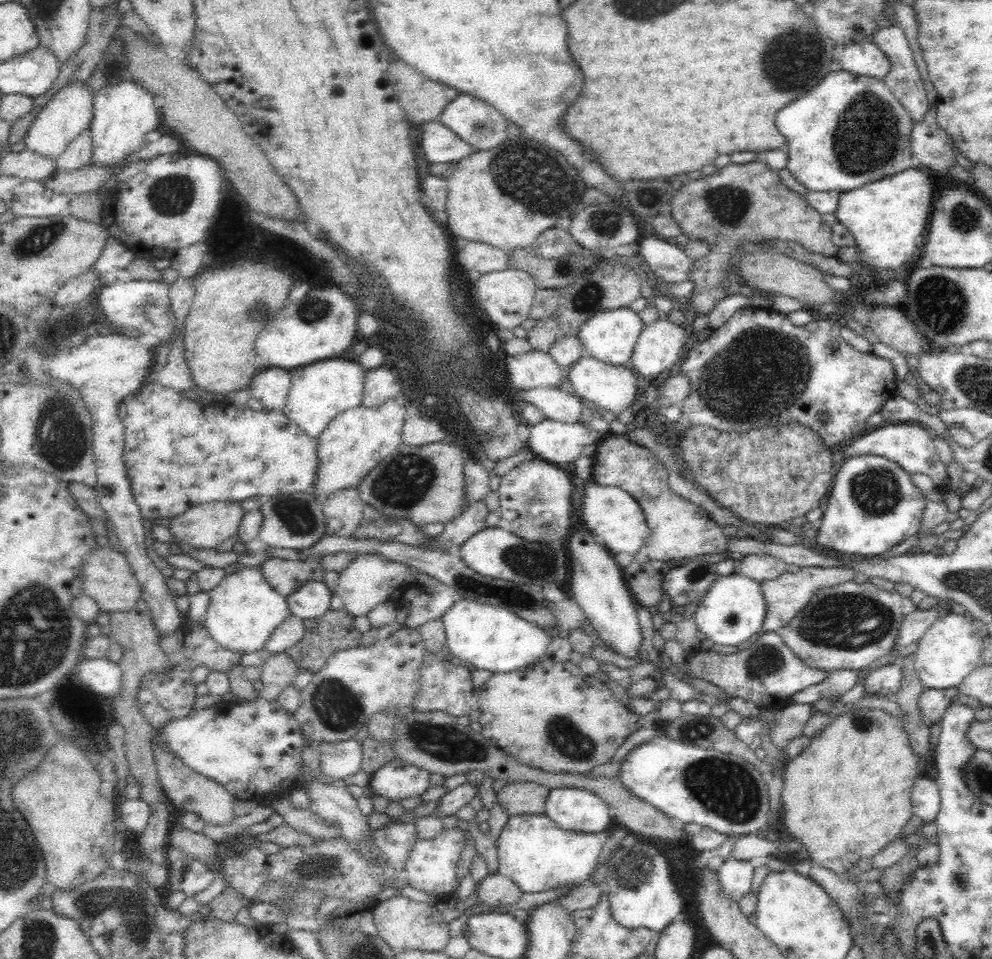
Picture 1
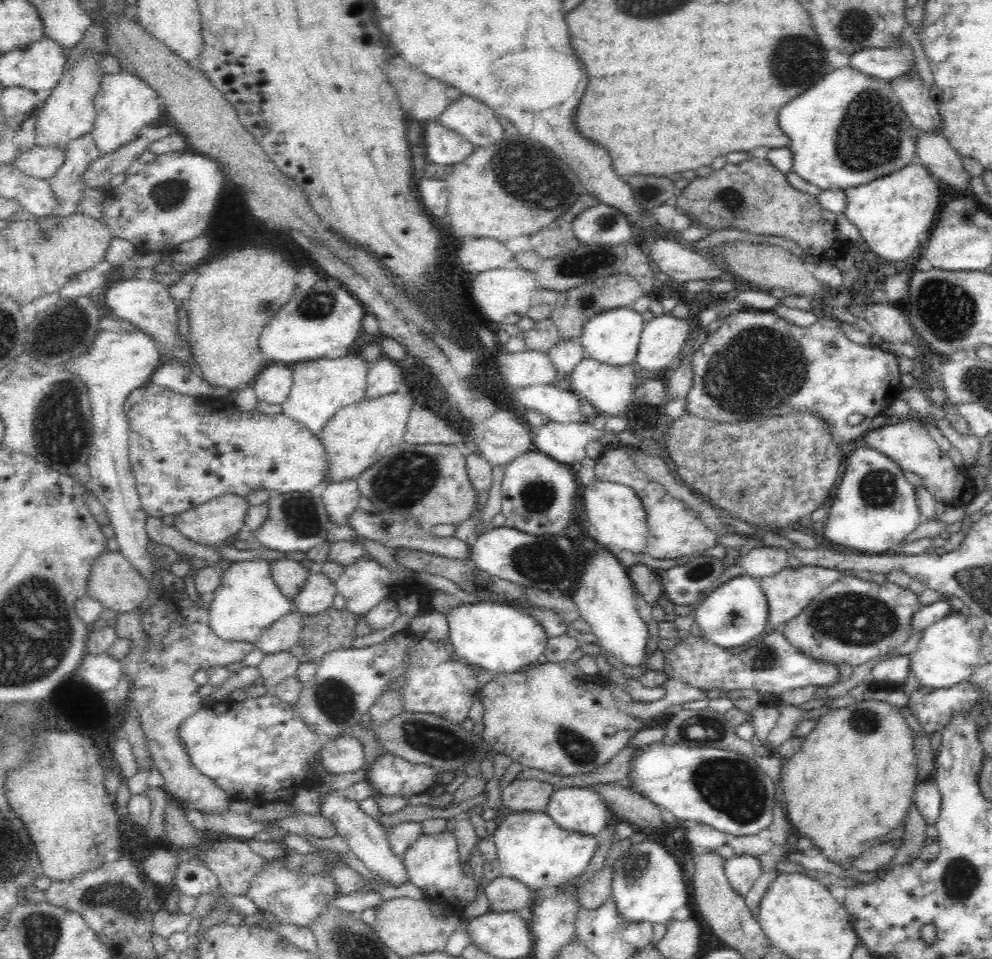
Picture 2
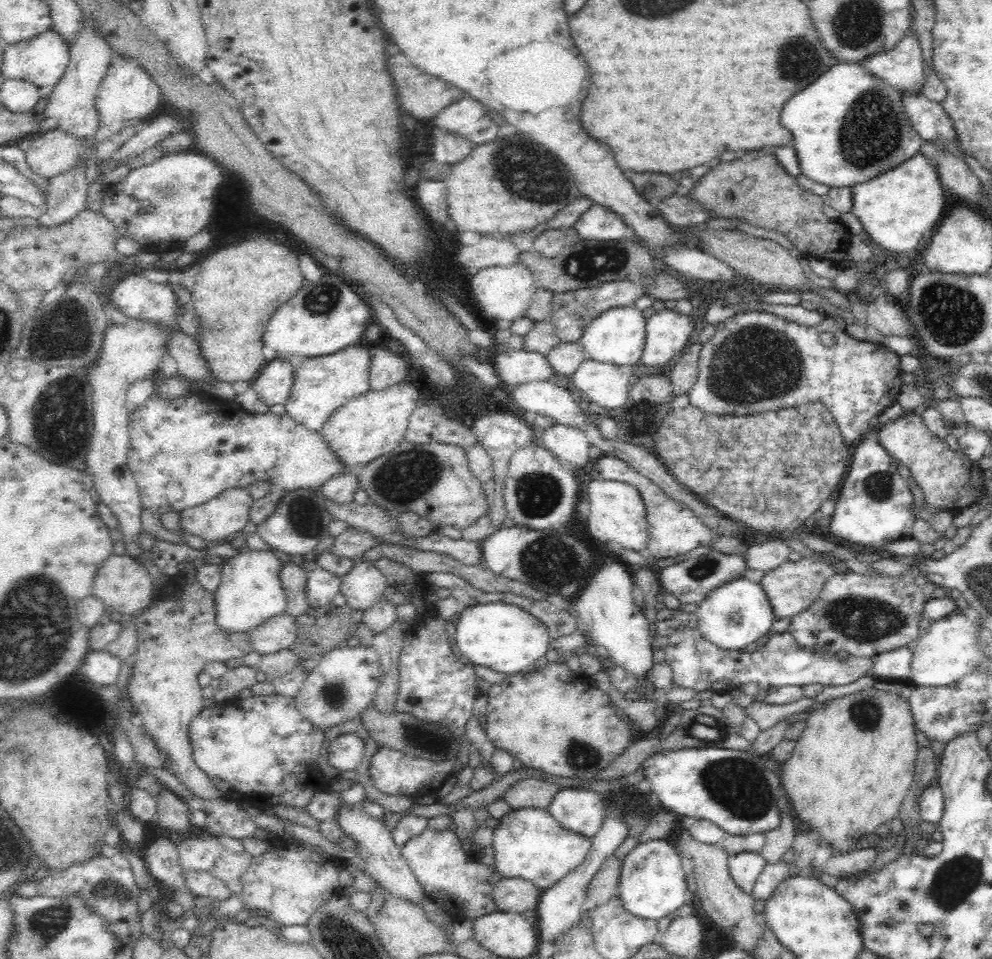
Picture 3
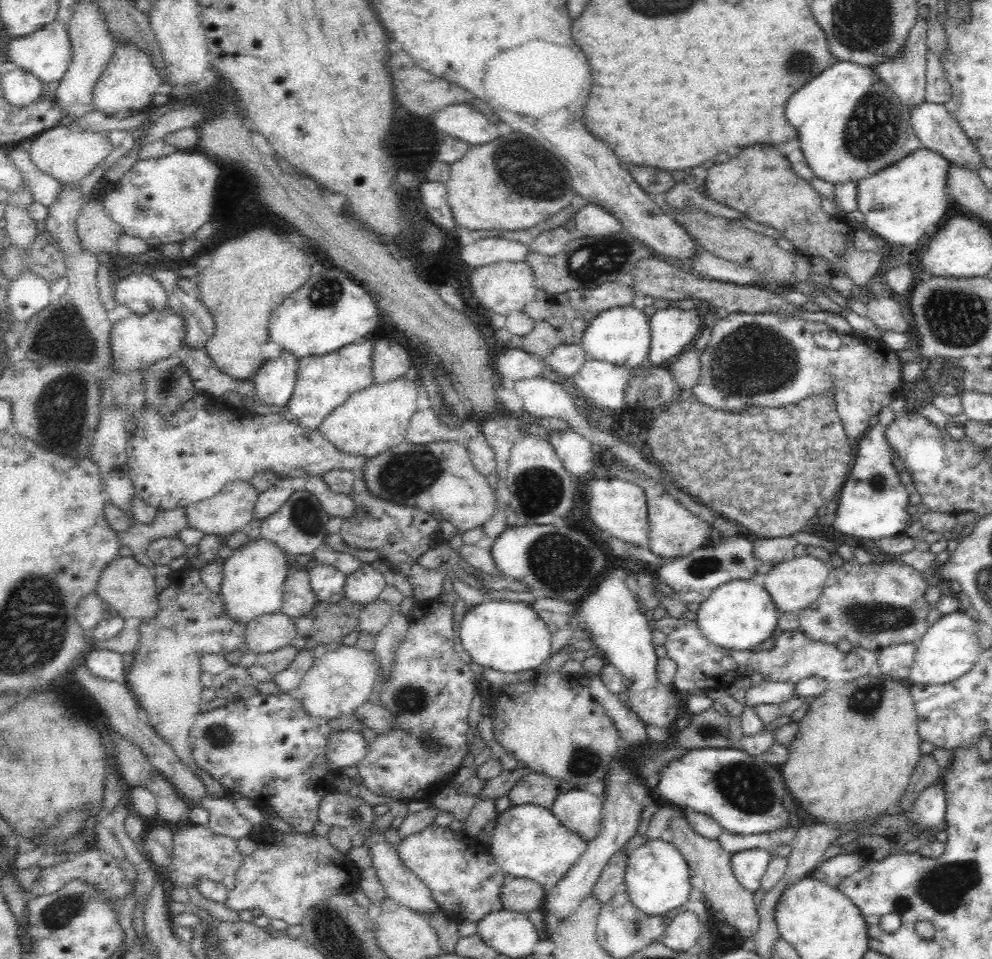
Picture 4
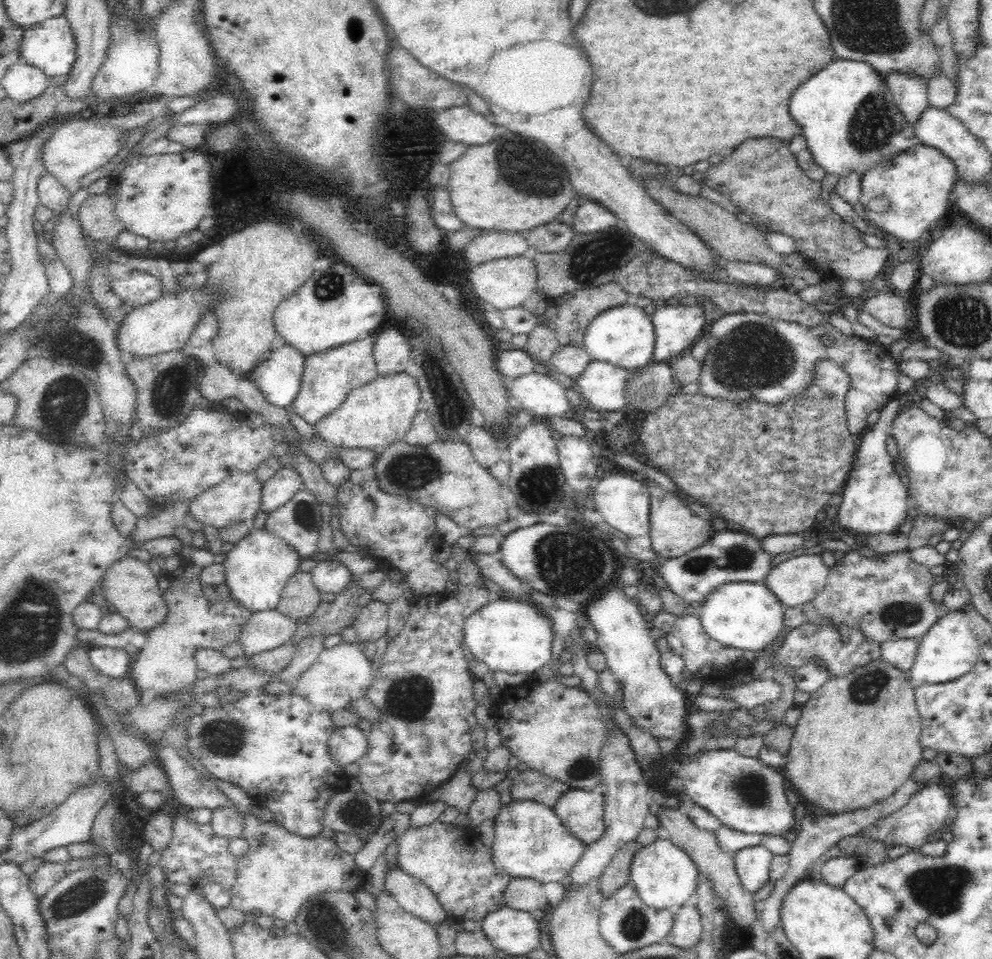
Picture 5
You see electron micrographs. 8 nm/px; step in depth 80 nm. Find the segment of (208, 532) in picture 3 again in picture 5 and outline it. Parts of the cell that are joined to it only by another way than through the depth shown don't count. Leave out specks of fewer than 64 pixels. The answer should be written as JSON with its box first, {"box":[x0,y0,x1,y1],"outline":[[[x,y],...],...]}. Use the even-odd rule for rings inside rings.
{"box":[188,473,263,528],"outline":[[[232,473],[222,479],[215,487],[199,494],[189,502],[188,514],[197,522],[204,525],[228,528],[234,524],[250,524],[260,511],[260,496],[263,486],[258,477],[252,473]]]}

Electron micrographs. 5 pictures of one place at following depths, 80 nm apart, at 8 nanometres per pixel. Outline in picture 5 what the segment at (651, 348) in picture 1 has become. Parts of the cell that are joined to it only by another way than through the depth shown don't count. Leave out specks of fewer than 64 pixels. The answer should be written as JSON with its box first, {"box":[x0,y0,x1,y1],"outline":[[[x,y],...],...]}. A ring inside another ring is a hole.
{"box":[651,301,706,362],"outline":[[[701,301],[694,306],[666,305],[656,308],[651,321],[654,325],[654,350],[651,362],[668,362],[688,346],[694,345],[706,324],[706,306]]]}

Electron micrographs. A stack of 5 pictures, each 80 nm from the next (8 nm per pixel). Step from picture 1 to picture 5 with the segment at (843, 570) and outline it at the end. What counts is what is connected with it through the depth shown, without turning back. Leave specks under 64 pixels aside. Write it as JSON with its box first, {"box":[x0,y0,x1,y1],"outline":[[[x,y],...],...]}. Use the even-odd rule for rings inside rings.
{"box":[764,551,828,609],"outline":[[[799,551],[771,568],[764,584],[785,609],[799,608],[824,590],[828,573],[819,554]]]}

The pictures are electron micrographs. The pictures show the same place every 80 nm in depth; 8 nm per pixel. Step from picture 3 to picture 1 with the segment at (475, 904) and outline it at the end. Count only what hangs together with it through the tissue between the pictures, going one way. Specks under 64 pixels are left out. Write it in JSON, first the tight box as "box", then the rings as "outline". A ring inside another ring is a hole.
{"box":[404,827,467,896],"outline":[[[457,827],[443,830],[436,838],[430,840],[418,839],[410,849],[404,870],[409,886],[435,896],[450,896],[458,887],[455,870],[466,845],[467,835]]]}

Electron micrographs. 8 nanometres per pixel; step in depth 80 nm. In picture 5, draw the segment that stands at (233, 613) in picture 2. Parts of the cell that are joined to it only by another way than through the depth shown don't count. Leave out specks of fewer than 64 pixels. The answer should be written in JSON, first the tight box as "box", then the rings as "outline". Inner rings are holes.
{"box":[223,528,302,614],"outline":[[[264,528],[251,529],[250,534],[227,553],[223,562],[226,587],[231,599],[252,614],[276,610],[287,581],[297,572],[302,559],[294,547],[288,546],[280,537],[272,535]]]}

